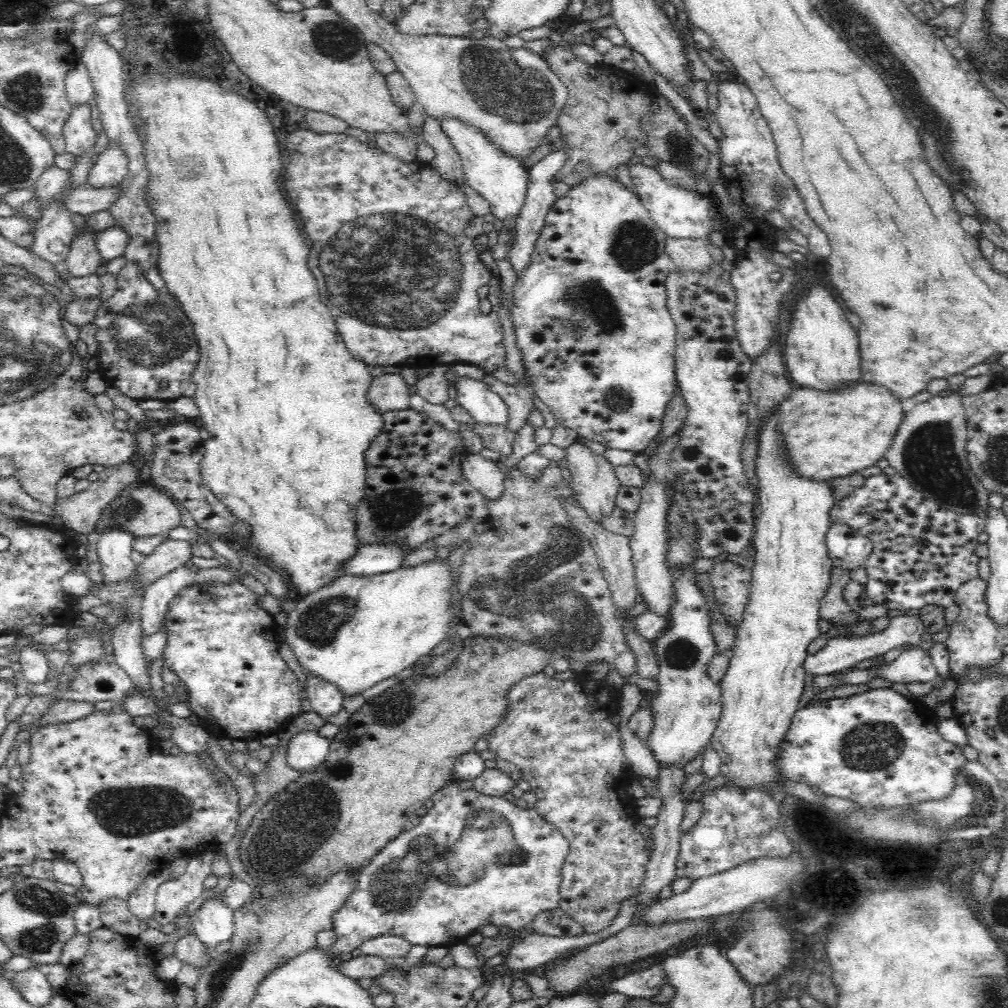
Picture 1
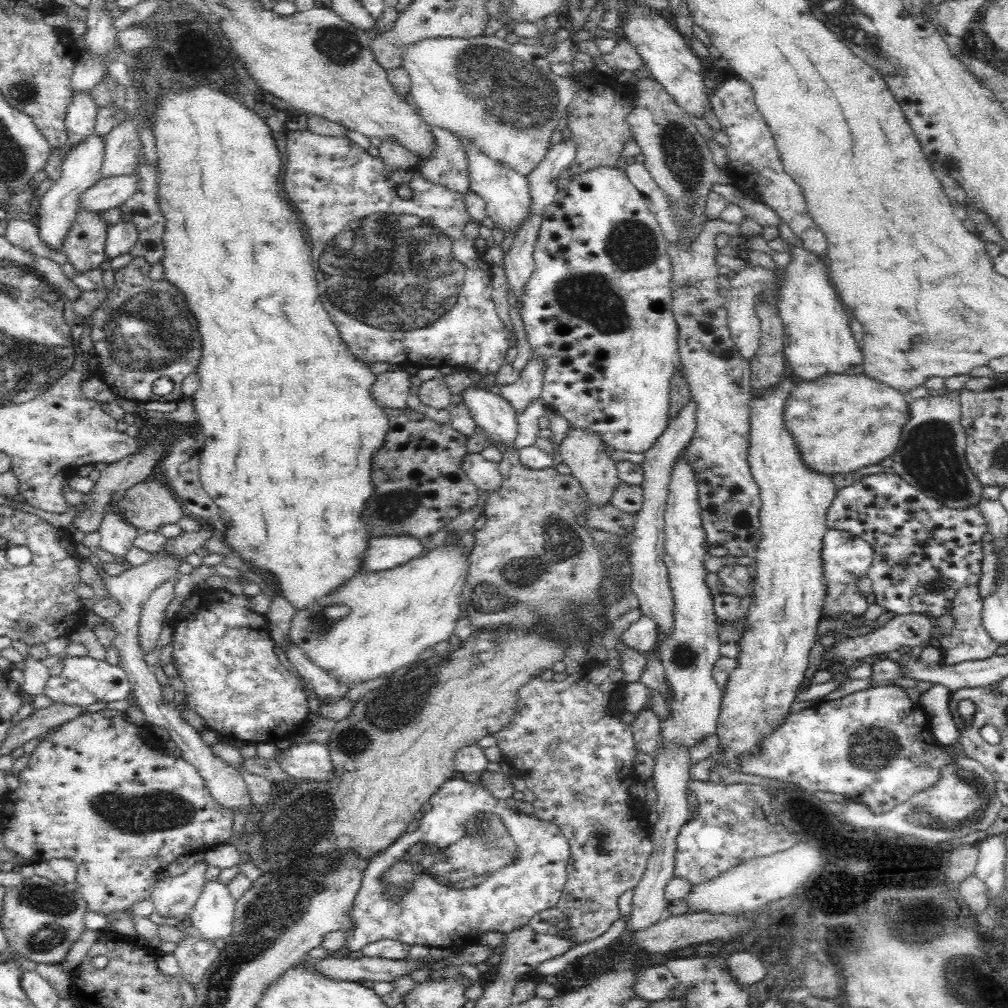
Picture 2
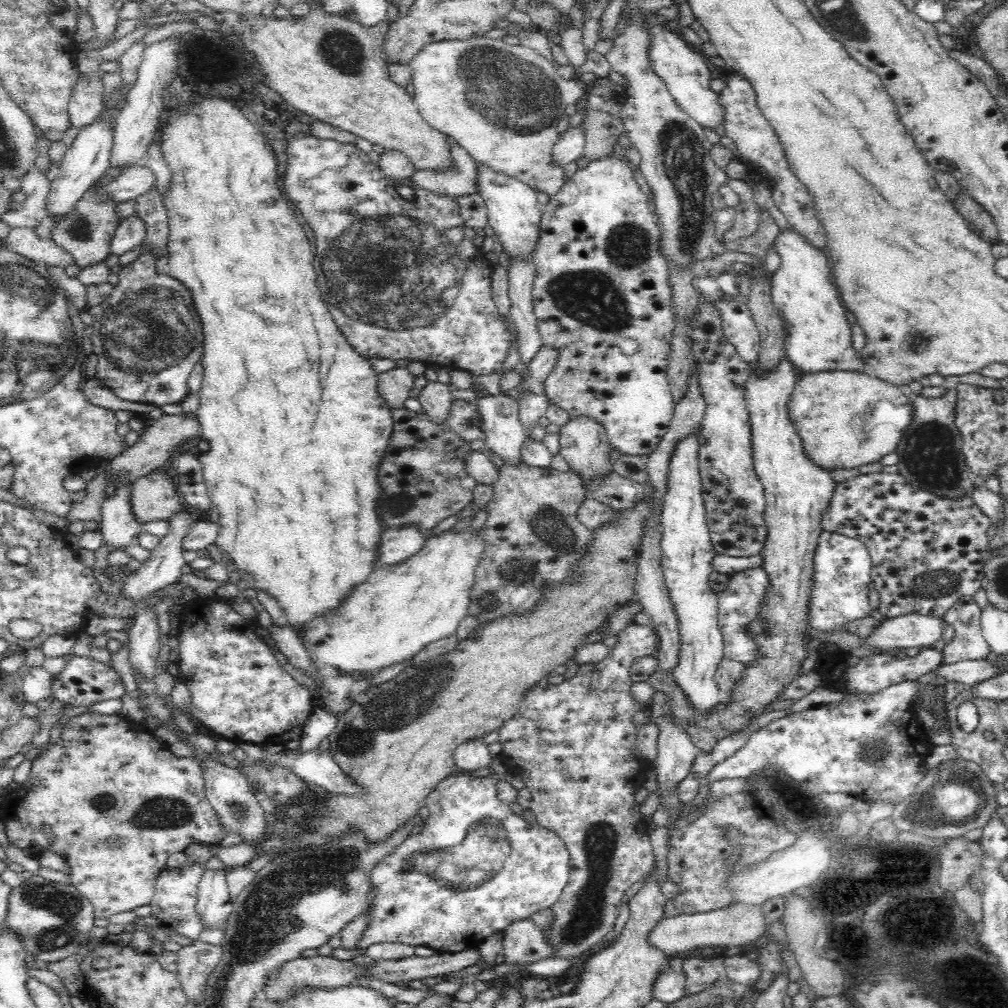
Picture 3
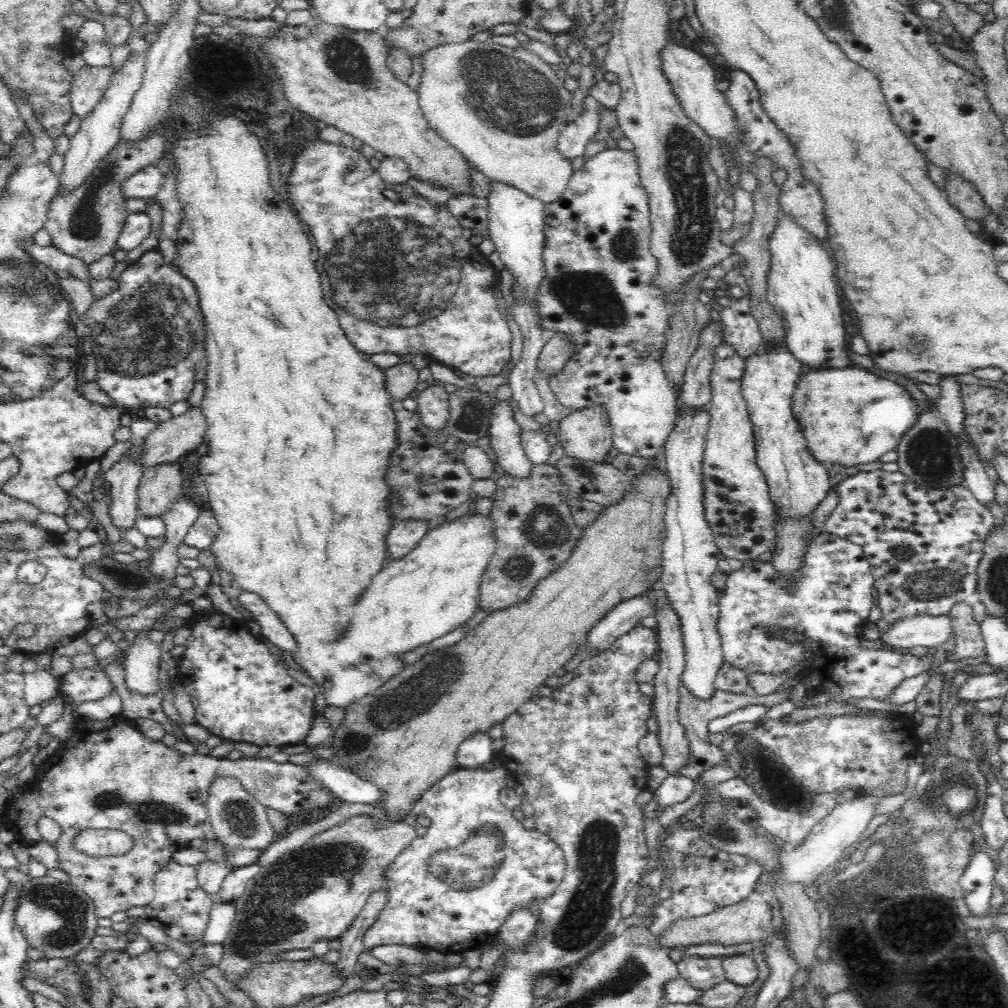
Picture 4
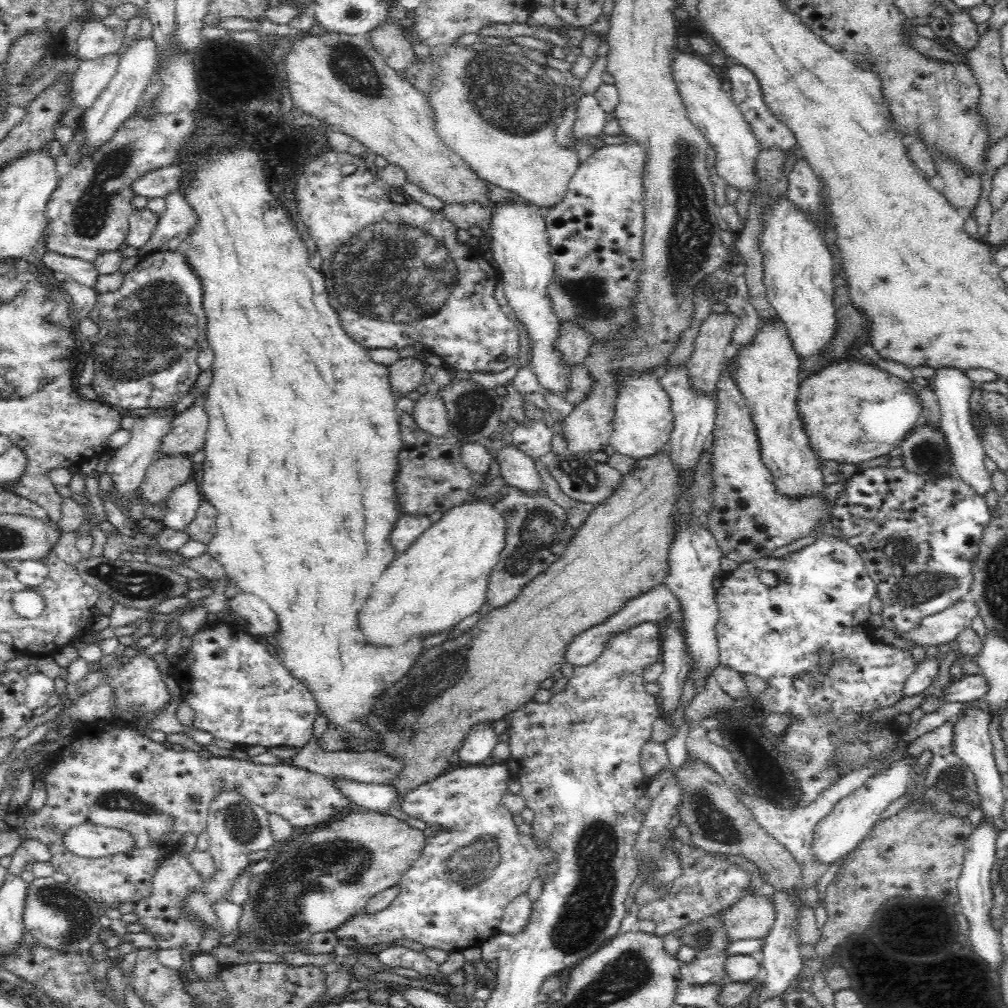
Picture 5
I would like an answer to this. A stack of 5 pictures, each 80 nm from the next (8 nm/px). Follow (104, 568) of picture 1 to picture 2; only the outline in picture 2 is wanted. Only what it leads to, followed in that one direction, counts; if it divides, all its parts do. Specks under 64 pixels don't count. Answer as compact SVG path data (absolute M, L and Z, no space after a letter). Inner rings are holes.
M108 502L104 506L104 513L99 526L101 541L99 546L102 550L106 550L108 554L125 558L126 552L134 545L134 539L139 535L139 529L128 524L119 516L117 510L110 510L109 506L113 505Z

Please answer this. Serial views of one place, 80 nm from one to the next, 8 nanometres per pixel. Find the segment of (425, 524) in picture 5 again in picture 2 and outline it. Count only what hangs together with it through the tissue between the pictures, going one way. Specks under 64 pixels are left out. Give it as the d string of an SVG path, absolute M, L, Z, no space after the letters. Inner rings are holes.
M409 534L372 537L363 558L366 570L390 570L420 555L424 550L420 538Z

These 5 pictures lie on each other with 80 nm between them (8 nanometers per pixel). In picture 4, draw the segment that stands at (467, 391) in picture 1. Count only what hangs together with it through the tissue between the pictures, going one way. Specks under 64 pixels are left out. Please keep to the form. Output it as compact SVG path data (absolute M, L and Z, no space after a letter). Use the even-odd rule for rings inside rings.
M508 401L496 403L491 408L489 447L492 455L506 475L526 479L531 474L534 464L526 456L522 444L521 427L514 421Z

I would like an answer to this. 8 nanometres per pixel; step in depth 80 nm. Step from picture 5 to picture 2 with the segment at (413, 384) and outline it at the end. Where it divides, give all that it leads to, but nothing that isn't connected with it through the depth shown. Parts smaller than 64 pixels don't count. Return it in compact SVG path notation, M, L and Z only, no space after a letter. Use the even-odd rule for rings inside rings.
M404 370L384 372L377 376L373 384L372 398L375 398L386 409L406 408L410 396L411 376Z

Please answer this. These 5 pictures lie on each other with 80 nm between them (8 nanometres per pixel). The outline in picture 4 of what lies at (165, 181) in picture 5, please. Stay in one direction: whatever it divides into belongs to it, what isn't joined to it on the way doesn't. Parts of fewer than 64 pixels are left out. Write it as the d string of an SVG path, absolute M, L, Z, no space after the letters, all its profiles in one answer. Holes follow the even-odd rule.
M148 165L126 179L122 187L124 196L126 198L152 199L157 196L158 191L161 191L166 177L167 174L164 174L155 165Z

